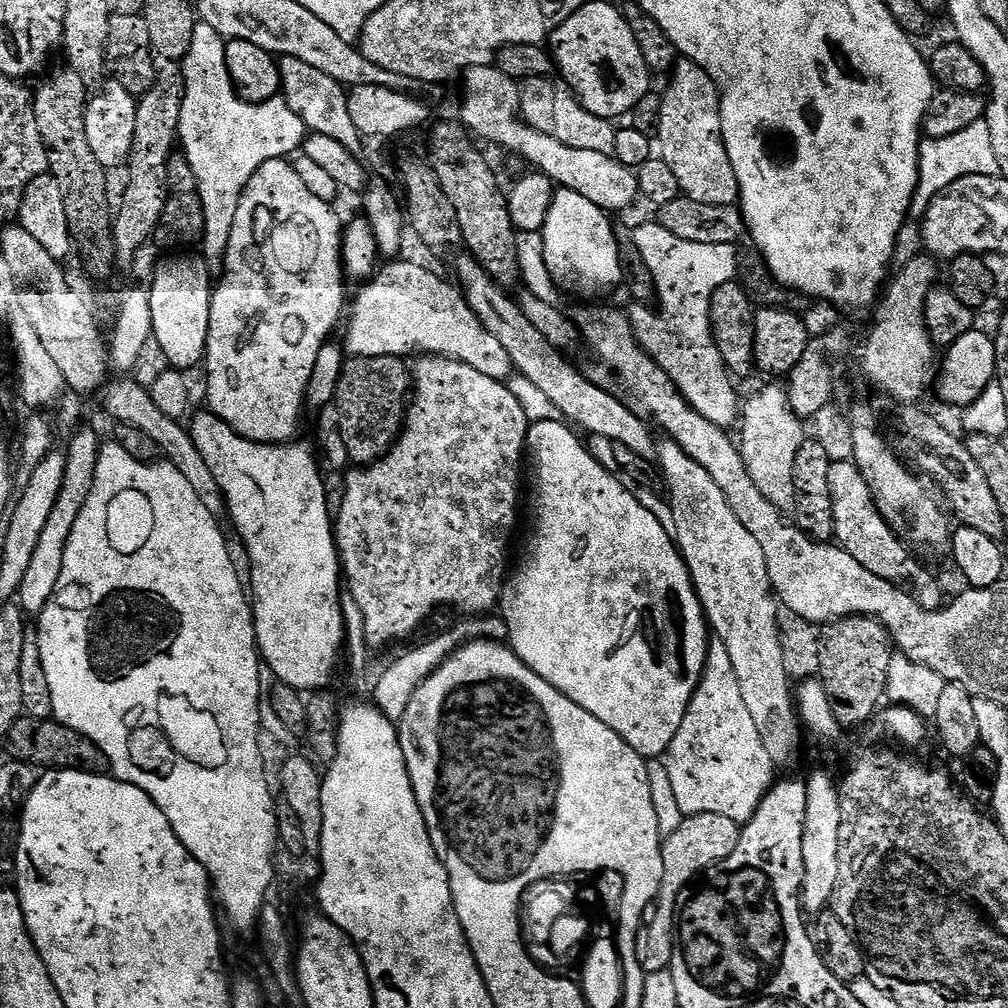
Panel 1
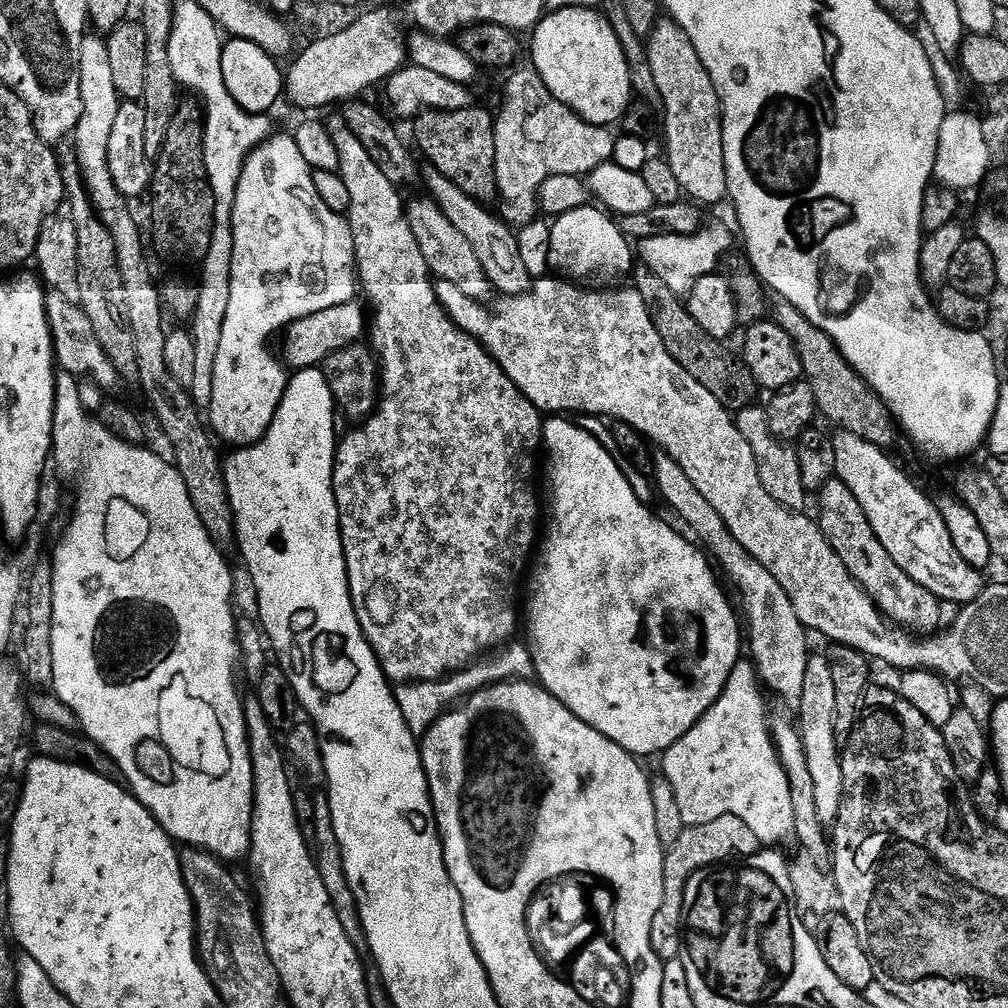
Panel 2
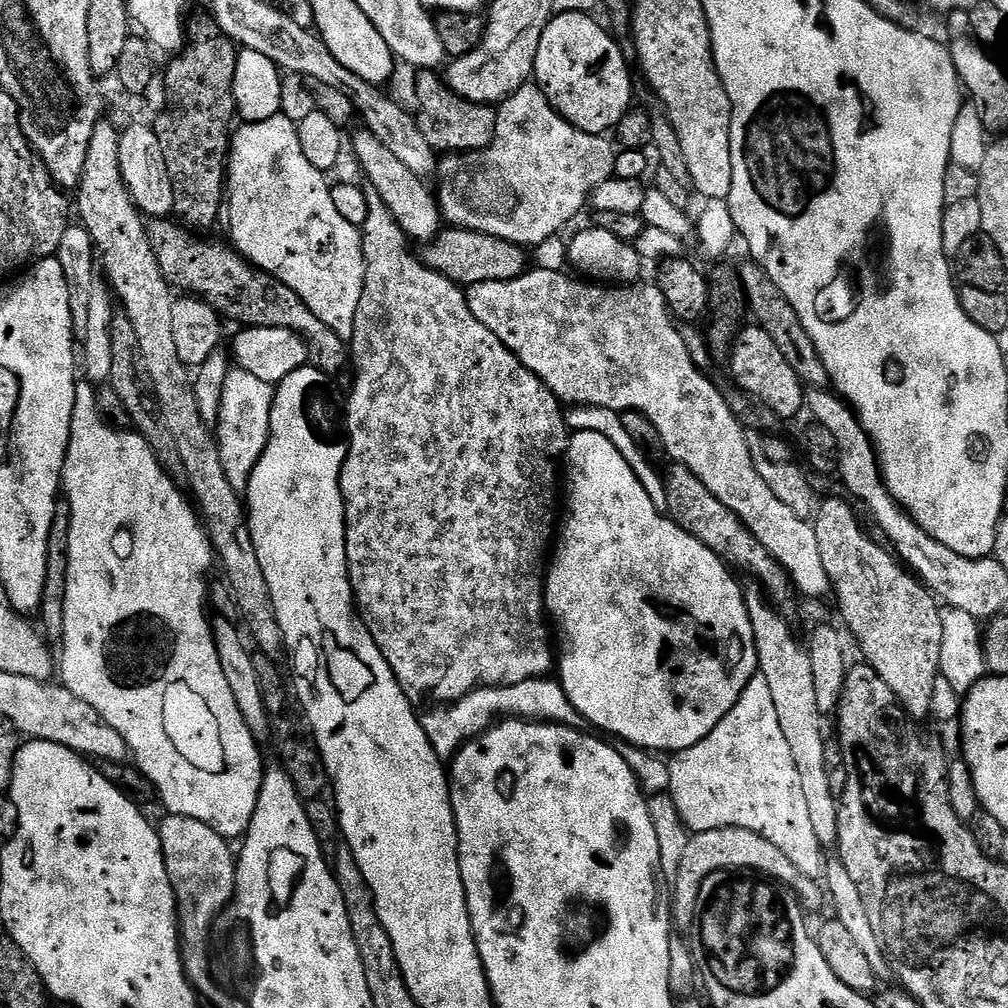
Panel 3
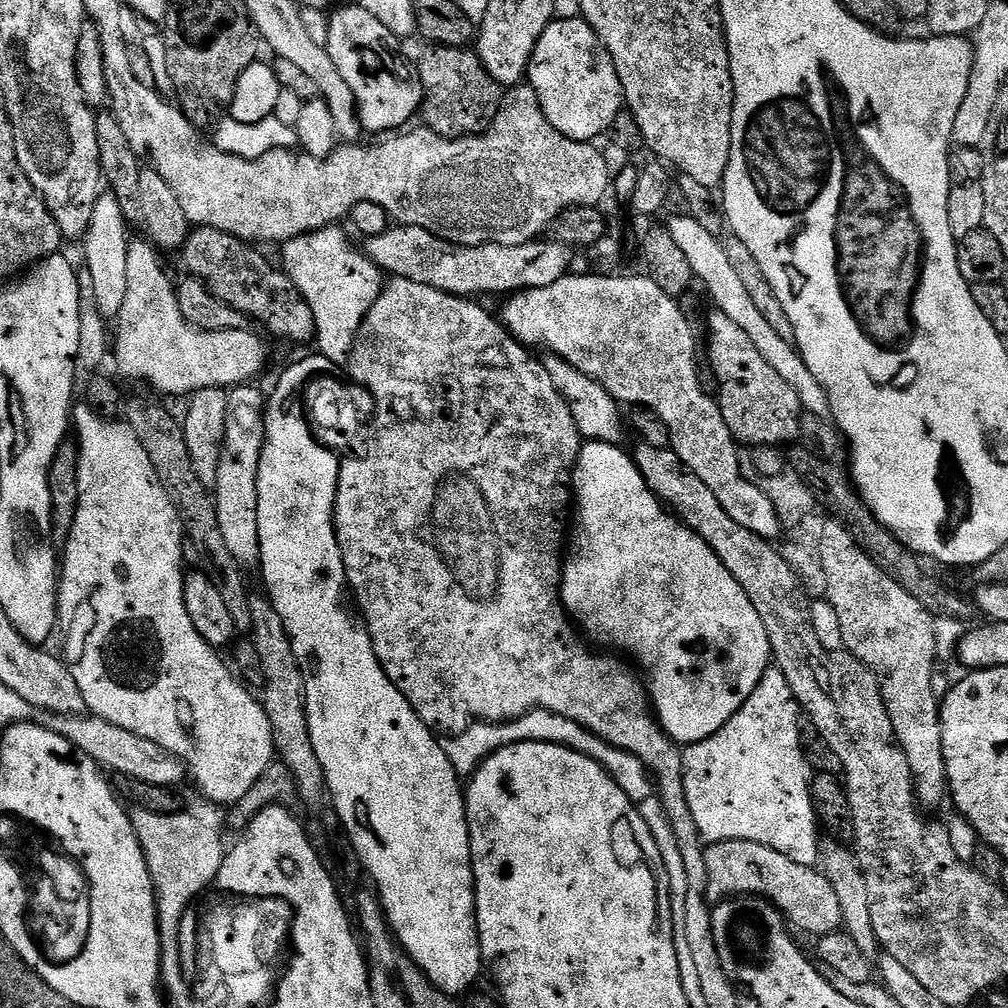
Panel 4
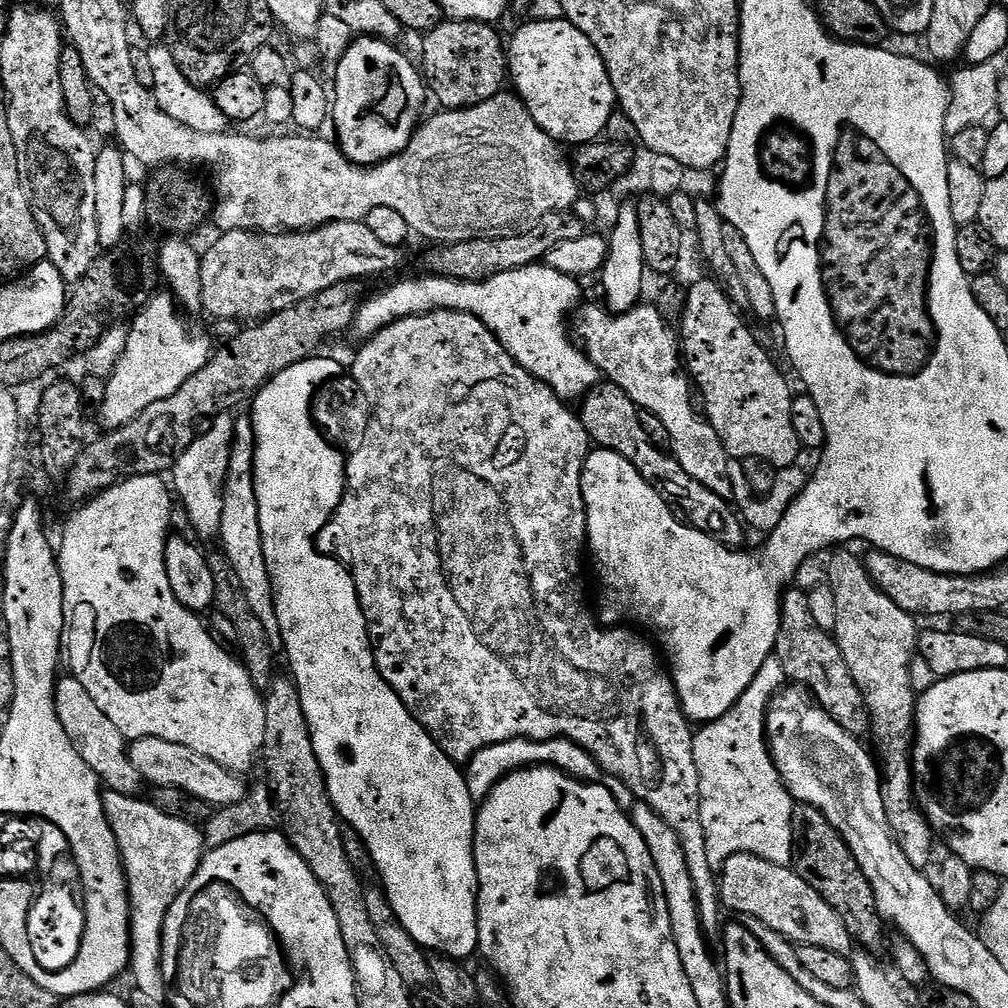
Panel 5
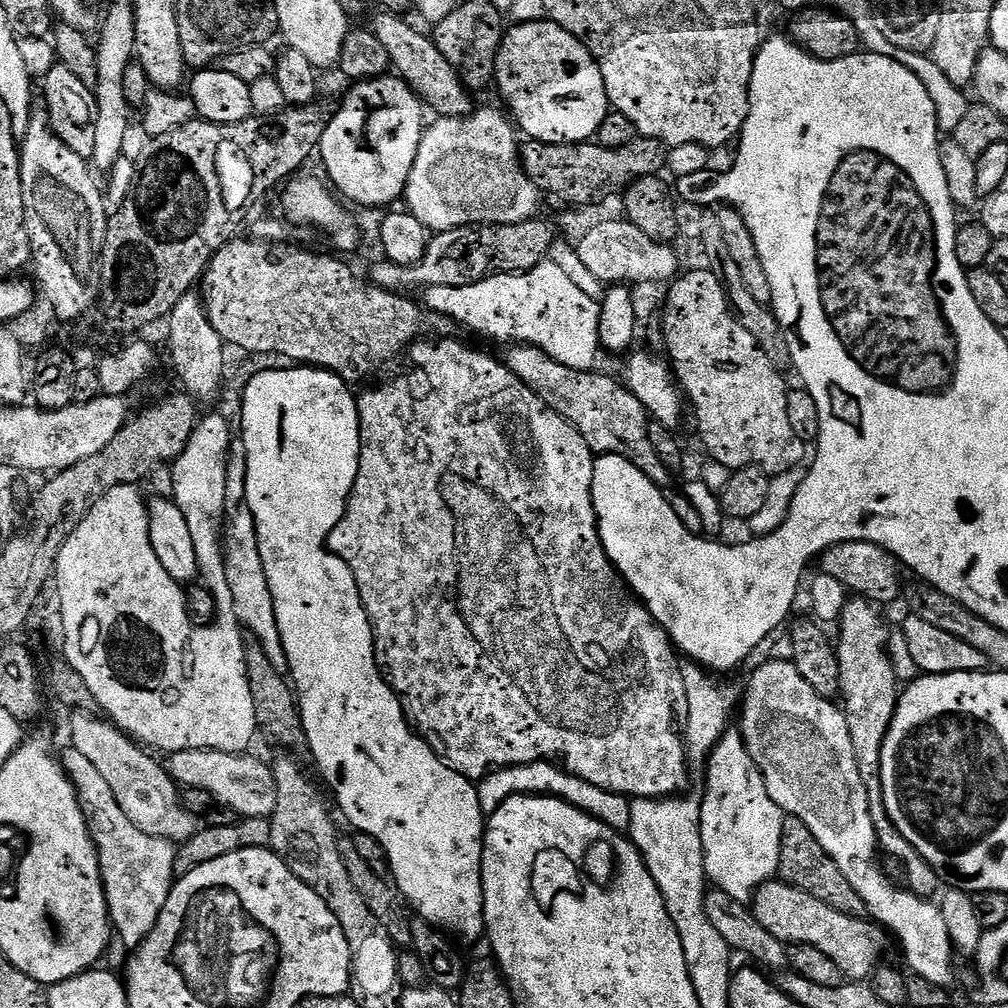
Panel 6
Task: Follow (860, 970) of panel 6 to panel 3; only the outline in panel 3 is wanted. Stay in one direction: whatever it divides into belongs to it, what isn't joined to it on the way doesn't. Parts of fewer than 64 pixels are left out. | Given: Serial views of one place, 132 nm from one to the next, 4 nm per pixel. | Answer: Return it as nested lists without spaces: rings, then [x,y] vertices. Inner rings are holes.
[[[719,828],[689,835],[686,850],[682,850],[682,862],[674,877],[676,892],[680,896],[695,898],[700,895],[700,884],[710,874],[736,868],[749,868],[752,871],[749,873],[759,874],[791,890],[805,909],[818,907],[820,896],[822,900],[821,885],[801,874],[798,866],[794,866],[794,862],[790,862],[790,858],[786,858],[786,854],[782,854],[774,842],[766,842],[766,838],[754,834],[754,830],[741,828]]]

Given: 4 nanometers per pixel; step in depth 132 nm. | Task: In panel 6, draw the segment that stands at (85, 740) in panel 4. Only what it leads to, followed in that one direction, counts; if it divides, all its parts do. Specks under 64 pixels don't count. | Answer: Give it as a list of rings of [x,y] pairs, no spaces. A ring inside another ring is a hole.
[[[182,750],[167,757],[169,776],[181,789],[206,790],[222,806],[230,806],[237,817],[271,817],[278,802],[278,790],[274,786],[274,774],[267,763],[255,760],[252,754],[239,752],[215,752],[214,750]]]

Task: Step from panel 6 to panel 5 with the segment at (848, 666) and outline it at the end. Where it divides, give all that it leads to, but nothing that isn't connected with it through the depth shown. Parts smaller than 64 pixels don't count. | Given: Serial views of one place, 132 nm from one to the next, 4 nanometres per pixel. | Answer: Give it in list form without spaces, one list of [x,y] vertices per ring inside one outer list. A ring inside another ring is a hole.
[[[836,550],[831,553],[832,561],[828,564],[826,576],[827,583],[831,584],[834,590],[834,599],[838,601],[838,622],[834,639],[842,650],[842,658],[846,658],[846,666],[850,666],[850,674],[854,674],[854,682],[858,682],[858,690],[868,711],[870,741],[872,740],[873,744],[871,747],[880,769],[880,793],[886,806],[890,830],[902,846],[902,854],[910,858],[910,866],[924,870],[936,852],[938,837],[924,817],[924,811],[920,809],[916,798],[916,781],[912,775],[912,746],[916,734],[918,693],[912,685],[910,668],[918,652],[918,620],[906,610],[902,610],[898,602],[892,602],[870,578],[865,561],[861,557],[859,560],[854,553],[848,551],[852,550]]]

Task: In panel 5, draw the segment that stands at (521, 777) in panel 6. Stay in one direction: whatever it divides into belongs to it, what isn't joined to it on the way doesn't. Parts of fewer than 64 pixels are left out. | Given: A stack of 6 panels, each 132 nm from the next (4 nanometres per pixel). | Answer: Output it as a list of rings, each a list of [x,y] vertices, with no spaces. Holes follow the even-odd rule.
[[[514,738],[513,740],[503,740],[494,746],[486,746],[478,750],[469,758],[466,767],[463,769],[466,778],[466,786],[470,790],[470,798],[473,802],[482,802],[502,782],[504,776],[509,776],[512,772],[517,772],[519,768],[556,768],[560,772],[565,772],[568,776],[573,776],[576,780],[584,780],[587,784],[601,784],[614,794],[614,802],[625,810],[630,810],[638,803],[636,796],[621,782],[598,766],[598,762],[582,746],[578,746],[569,740],[527,740],[526,738]]]

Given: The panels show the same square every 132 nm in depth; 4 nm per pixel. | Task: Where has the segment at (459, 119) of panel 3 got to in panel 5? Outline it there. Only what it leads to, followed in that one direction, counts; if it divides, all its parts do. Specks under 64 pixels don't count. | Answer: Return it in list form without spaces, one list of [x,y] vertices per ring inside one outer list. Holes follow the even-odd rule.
[[[445,19],[444,23],[427,33],[424,40],[424,64],[422,63],[422,75],[427,87],[436,95],[439,107],[444,110],[453,108],[469,108],[478,106],[490,98],[494,98],[505,87],[509,79],[508,58],[506,44],[496,33],[497,29],[491,24],[483,24],[481,20],[454,20]]]

